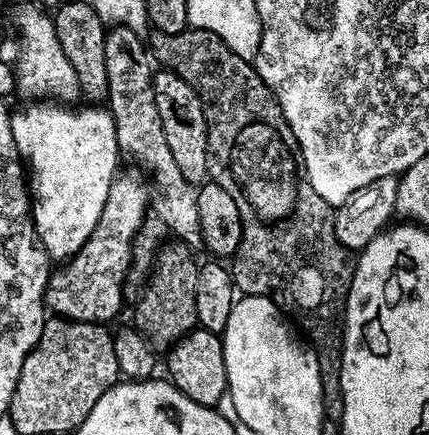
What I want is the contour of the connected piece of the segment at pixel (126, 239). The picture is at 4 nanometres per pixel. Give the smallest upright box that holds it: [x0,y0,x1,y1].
[44,174,150,325]

